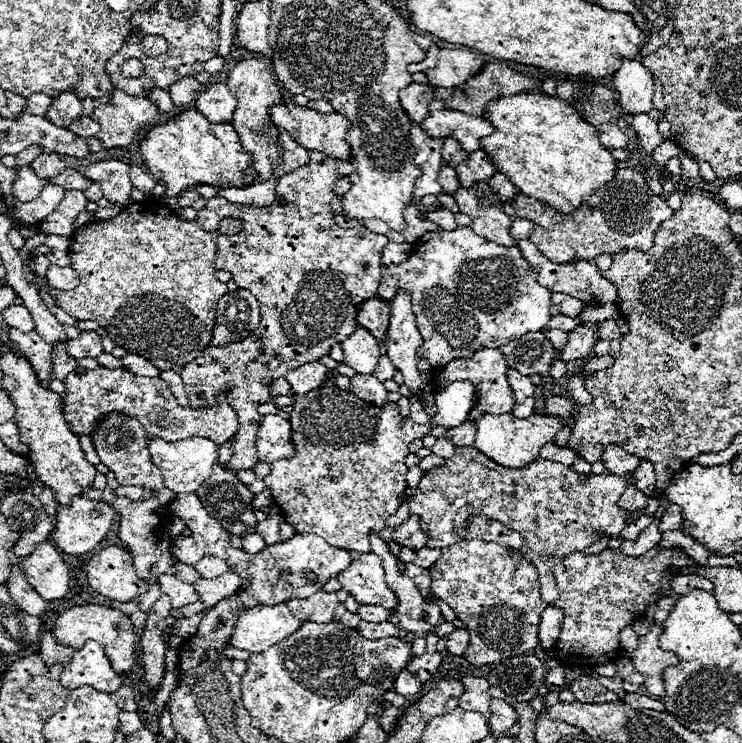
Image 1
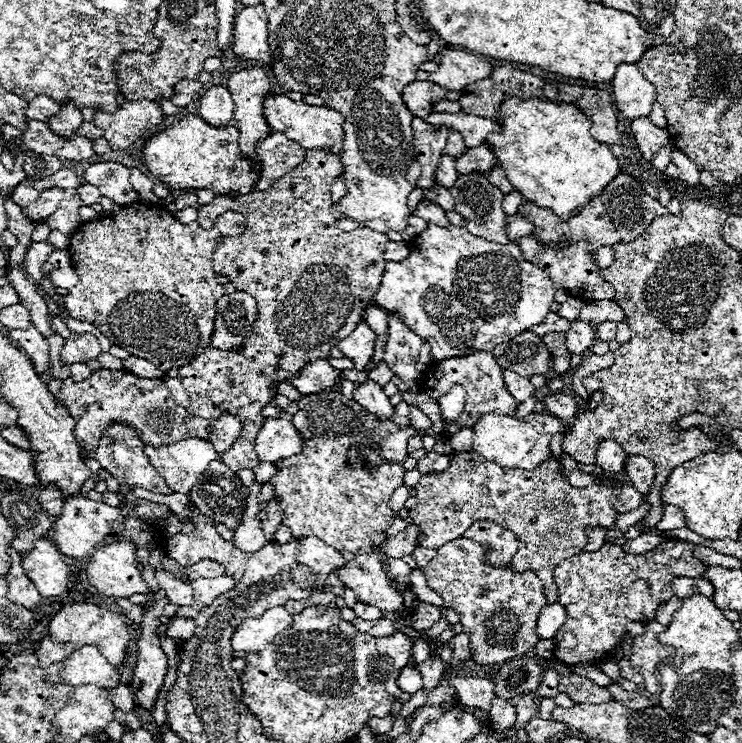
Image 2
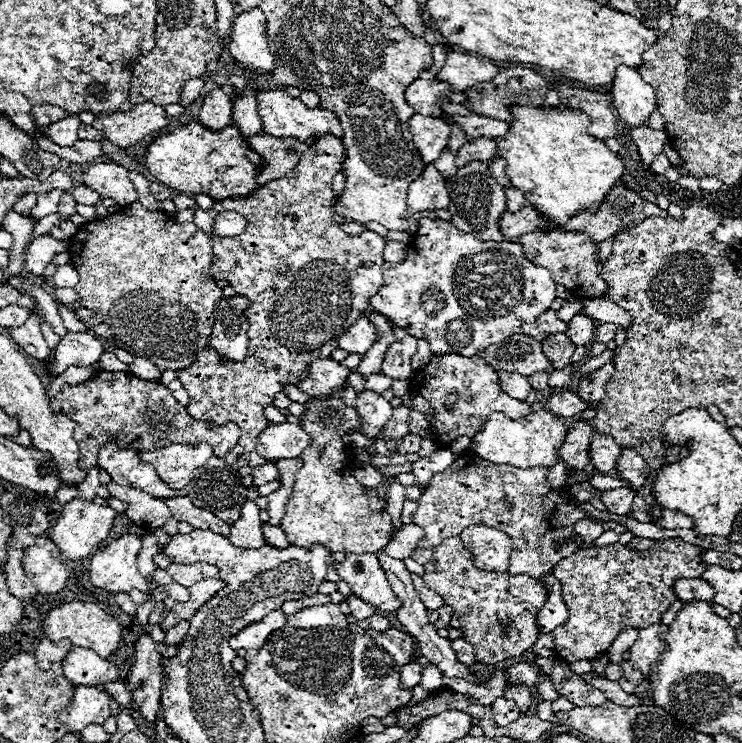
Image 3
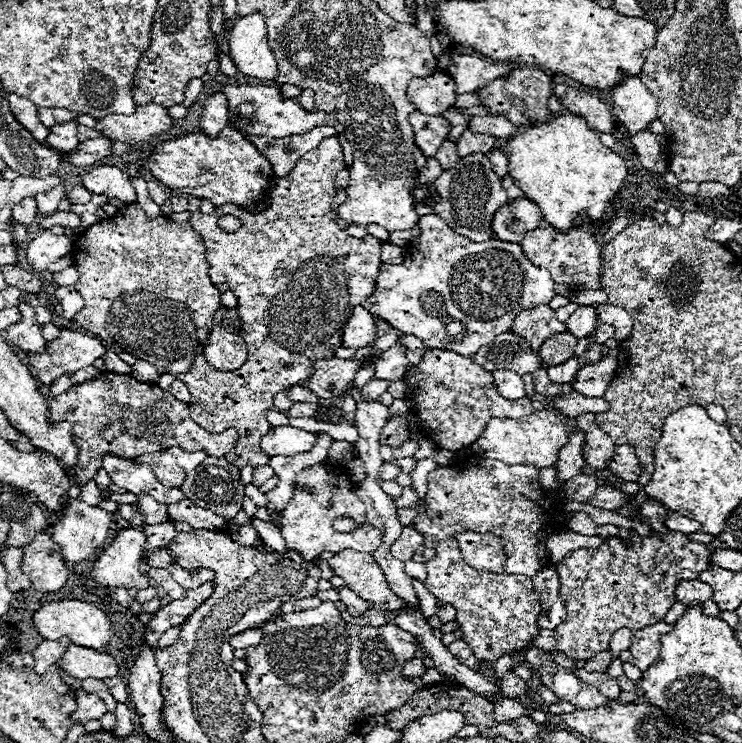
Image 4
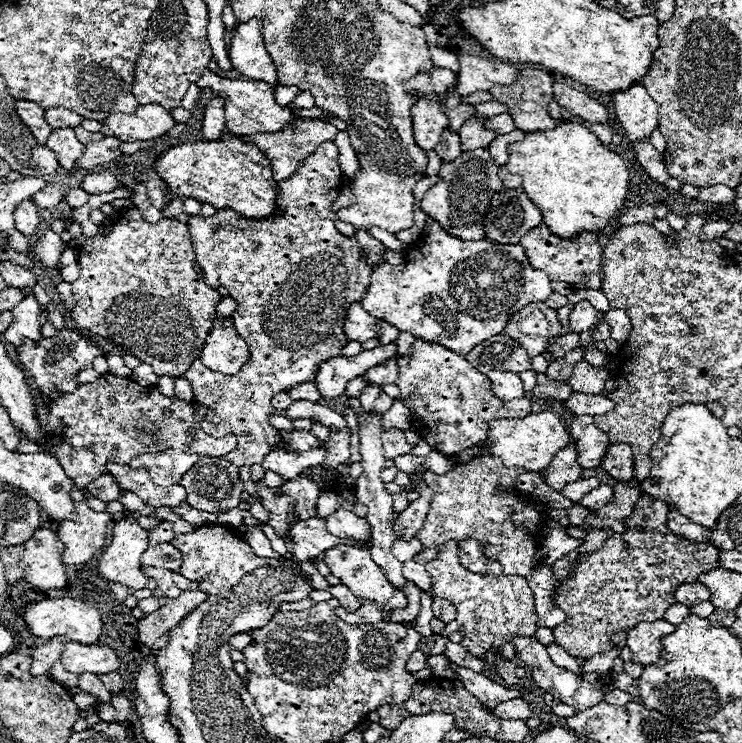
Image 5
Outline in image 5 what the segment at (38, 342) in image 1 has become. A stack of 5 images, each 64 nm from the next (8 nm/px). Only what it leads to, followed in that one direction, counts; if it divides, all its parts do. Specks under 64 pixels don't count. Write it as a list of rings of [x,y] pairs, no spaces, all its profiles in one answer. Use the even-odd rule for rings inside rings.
[[[34,294],[26,296],[14,310],[12,316],[16,316],[16,320],[10,324],[10,328],[4,332],[4,340],[8,344],[20,346],[22,338],[30,338],[30,340],[40,340],[40,322],[38,322],[38,314],[40,314],[40,302],[36,300]]]

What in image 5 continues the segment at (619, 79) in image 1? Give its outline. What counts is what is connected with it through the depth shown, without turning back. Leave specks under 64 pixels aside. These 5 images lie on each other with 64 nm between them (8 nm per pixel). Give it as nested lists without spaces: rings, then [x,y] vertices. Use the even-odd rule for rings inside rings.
[[[632,84],[624,92],[614,92],[612,104],[630,142],[650,138],[658,128],[658,106],[642,84]]]

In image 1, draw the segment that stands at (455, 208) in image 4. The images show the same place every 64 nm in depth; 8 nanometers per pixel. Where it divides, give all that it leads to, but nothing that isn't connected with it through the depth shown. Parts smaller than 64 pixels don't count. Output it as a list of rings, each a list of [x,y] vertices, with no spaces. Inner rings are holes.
[[[488,182],[474,184],[472,188],[460,186],[454,198],[460,212],[470,216],[470,228],[476,234],[502,246],[516,246],[516,240],[510,236],[510,216],[504,214],[500,198],[492,192]]]

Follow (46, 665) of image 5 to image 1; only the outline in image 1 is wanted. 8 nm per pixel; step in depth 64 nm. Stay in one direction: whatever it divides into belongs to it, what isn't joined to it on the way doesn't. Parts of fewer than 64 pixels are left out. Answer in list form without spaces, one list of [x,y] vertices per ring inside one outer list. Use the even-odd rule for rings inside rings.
[[[46,632],[42,636],[42,644],[40,644],[40,660],[44,660],[44,664],[52,666],[52,664],[66,664],[68,660],[72,660],[74,656],[74,648],[72,646],[62,646],[54,640],[52,632]]]

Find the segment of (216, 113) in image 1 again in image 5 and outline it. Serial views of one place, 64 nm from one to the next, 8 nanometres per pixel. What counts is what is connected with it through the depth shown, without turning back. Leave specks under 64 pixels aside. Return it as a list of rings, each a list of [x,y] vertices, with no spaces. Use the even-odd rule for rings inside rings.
[[[212,98],[204,108],[204,120],[202,120],[202,134],[206,140],[218,140],[226,128],[224,128],[224,100]]]

